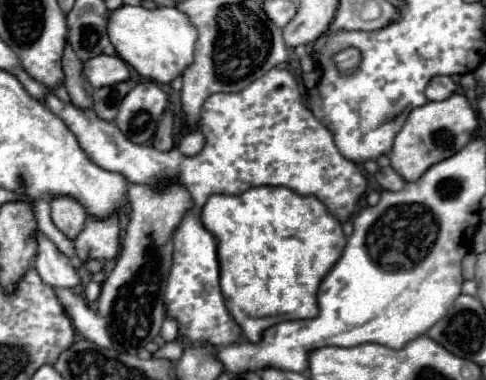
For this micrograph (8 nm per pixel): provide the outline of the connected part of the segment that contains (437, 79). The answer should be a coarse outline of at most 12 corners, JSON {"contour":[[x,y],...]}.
{"contour":[[434,76],[428,100],[446,100],[456,92],[450,76]]}

